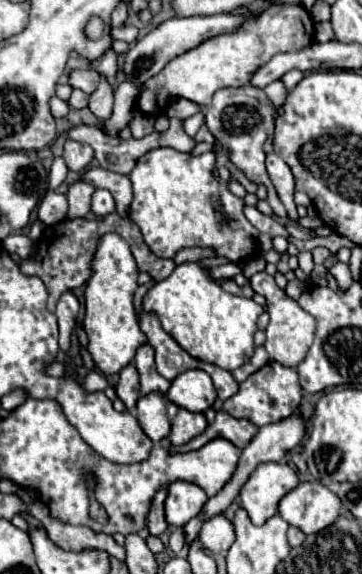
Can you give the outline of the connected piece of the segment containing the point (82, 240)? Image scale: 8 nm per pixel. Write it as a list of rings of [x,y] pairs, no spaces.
[[[109,213],[105,217],[99,217],[99,219],[83,219],[83,217],[75,217],[75,219],[63,219],[51,227],[45,227],[41,239],[37,241],[37,251],[33,255],[29,255],[27,259],[21,261],[21,271],[25,275],[37,275],[43,279],[43,283],[47,285],[49,289],[49,301],[47,301],[47,307],[49,311],[55,309],[59,297],[65,293],[65,291],[71,291],[75,287],[81,287],[87,277],[91,275],[91,257],[95,253],[95,241],[107,233],[107,231],[115,231],[119,233],[129,245],[131,245],[131,251],[133,251],[133,257],[139,265],[139,271],[145,271],[153,277],[153,281],[163,281],[171,275],[171,271],[177,267],[173,263],[173,259],[161,259],[157,257],[155,253],[151,253],[151,249],[145,245],[143,241],[143,235],[139,231],[139,227],[127,219],[127,217],[121,217],[119,213]]]

